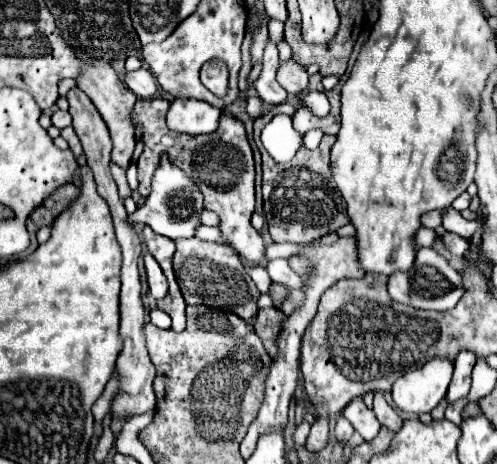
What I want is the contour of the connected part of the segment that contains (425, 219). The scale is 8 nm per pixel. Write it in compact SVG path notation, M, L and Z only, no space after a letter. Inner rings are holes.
M440 208L440 210L432 210L432 212L428 212L428 214L424 214L422 216L422 224L426 226L426 228L438 228L440 224L442 224L442 212L446 212L448 208Z

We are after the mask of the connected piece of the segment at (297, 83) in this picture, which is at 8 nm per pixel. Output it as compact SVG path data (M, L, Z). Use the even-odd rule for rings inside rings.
M292 58L278 66L276 78L282 88L288 90L288 94L300 94L308 88L308 72L302 64L296 64Z

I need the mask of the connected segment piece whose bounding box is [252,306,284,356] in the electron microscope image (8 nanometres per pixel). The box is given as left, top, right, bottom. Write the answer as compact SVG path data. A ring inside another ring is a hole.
M272 306L272 308L260 308L252 320L254 332L260 336L260 340L264 342L264 348L268 350L270 356L276 354L276 336L278 336L282 318L284 318L284 314Z

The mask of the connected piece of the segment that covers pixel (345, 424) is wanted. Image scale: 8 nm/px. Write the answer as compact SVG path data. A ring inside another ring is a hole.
M340 416L338 422L336 422L336 438L338 438L340 442L346 442L346 440L352 436L352 432L354 432L352 424L350 424L344 416Z

